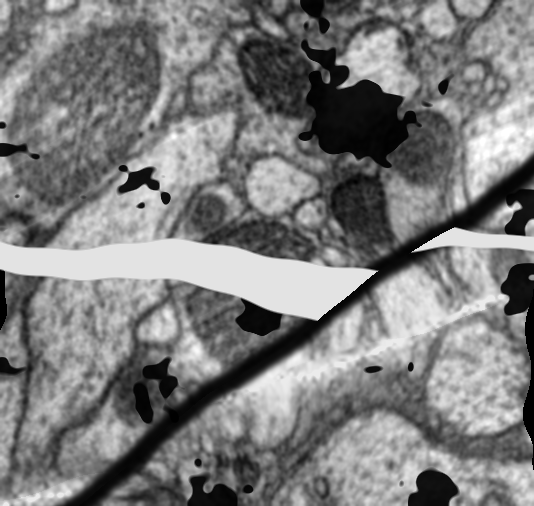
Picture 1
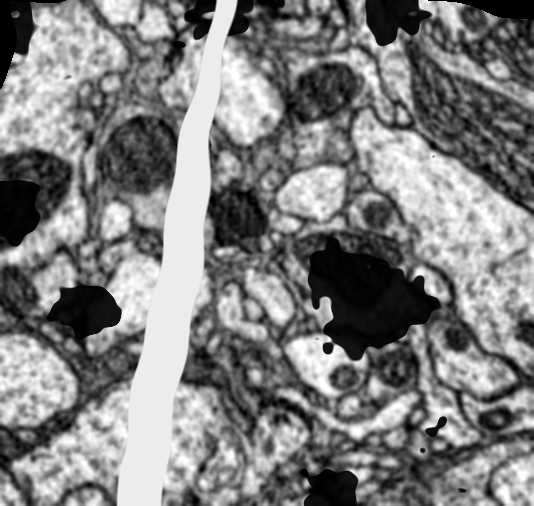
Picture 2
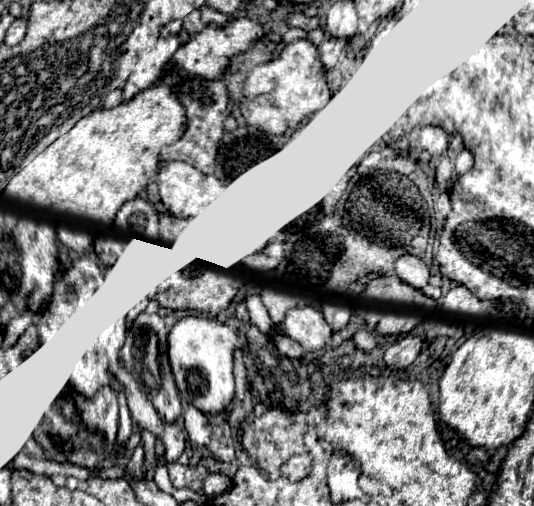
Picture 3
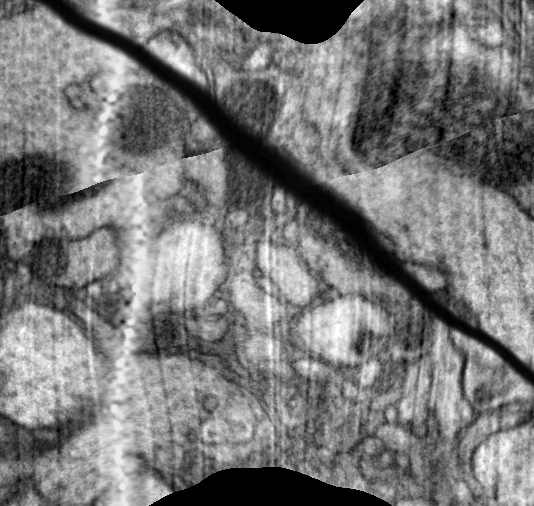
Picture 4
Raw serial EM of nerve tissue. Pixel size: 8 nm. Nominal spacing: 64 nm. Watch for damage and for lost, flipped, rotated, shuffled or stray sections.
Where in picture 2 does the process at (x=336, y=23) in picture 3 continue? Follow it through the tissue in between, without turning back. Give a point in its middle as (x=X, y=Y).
(x=155, y=24)

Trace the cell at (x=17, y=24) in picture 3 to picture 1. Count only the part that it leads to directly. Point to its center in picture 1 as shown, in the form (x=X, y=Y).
(x=60, y=0)

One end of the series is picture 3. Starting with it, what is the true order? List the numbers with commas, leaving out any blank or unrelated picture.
3, 2, 4, 1

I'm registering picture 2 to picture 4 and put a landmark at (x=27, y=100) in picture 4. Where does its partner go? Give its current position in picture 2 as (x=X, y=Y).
(x=39, y=97)

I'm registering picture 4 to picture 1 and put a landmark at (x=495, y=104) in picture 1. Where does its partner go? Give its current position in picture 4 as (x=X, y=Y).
(x=72, y=106)

